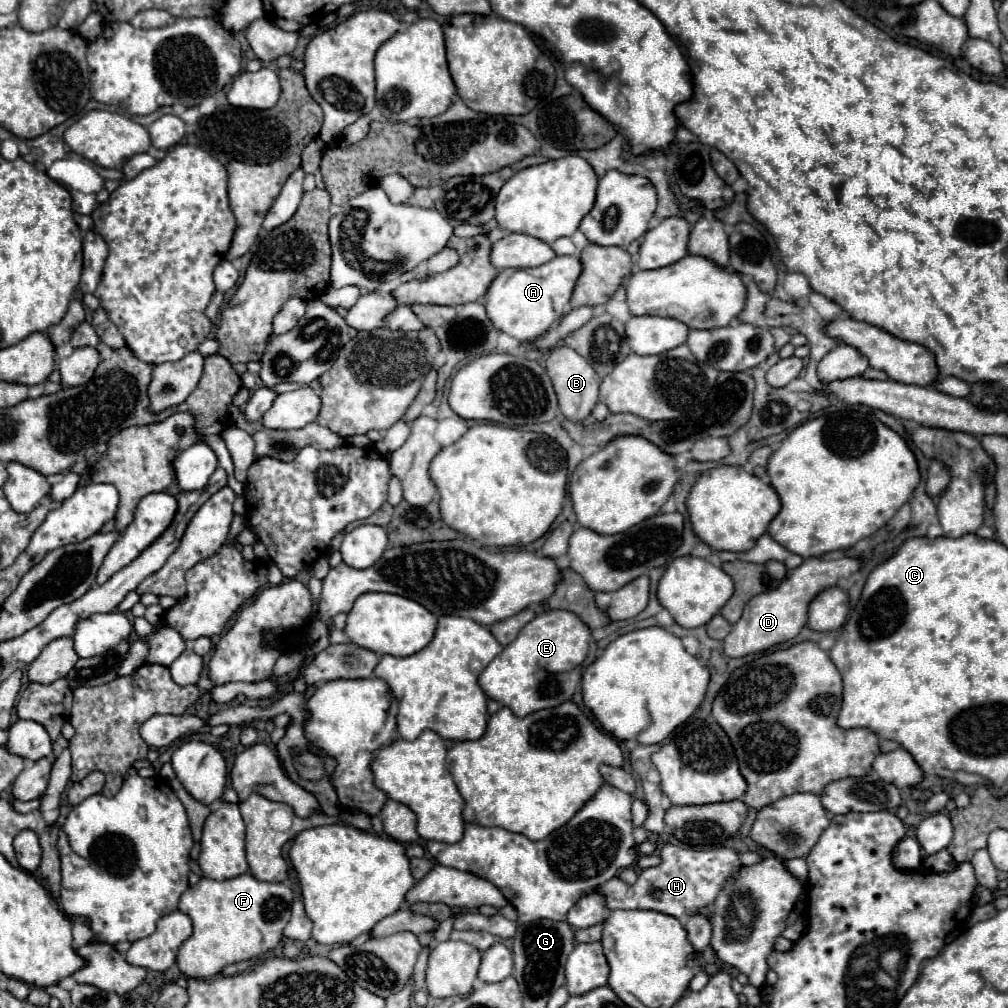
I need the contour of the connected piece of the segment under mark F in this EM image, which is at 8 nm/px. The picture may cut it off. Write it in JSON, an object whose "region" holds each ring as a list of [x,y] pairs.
{"region":[[[250,873],[226,881],[202,877],[180,897],[180,911],[184,911],[194,925],[192,937],[182,943],[176,957],[180,971],[192,979],[210,979],[228,965],[262,957],[276,949],[284,939],[292,903],[294,891],[286,883],[264,883]]]}

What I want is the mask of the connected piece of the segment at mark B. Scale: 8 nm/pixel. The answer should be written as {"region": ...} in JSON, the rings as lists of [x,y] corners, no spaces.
{"region":[[[558,345],[550,351],[550,357],[546,361],[546,371],[552,379],[552,385],[556,389],[558,395],[558,405],[562,415],[568,421],[582,421],[586,419],[596,401],[598,401],[598,387],[600,387],[600,375],[592,369],[592,365],[588,365],[588,361],[584,361],[584,357],[580,357],[574,349],[570,349],[568,345]]]}

